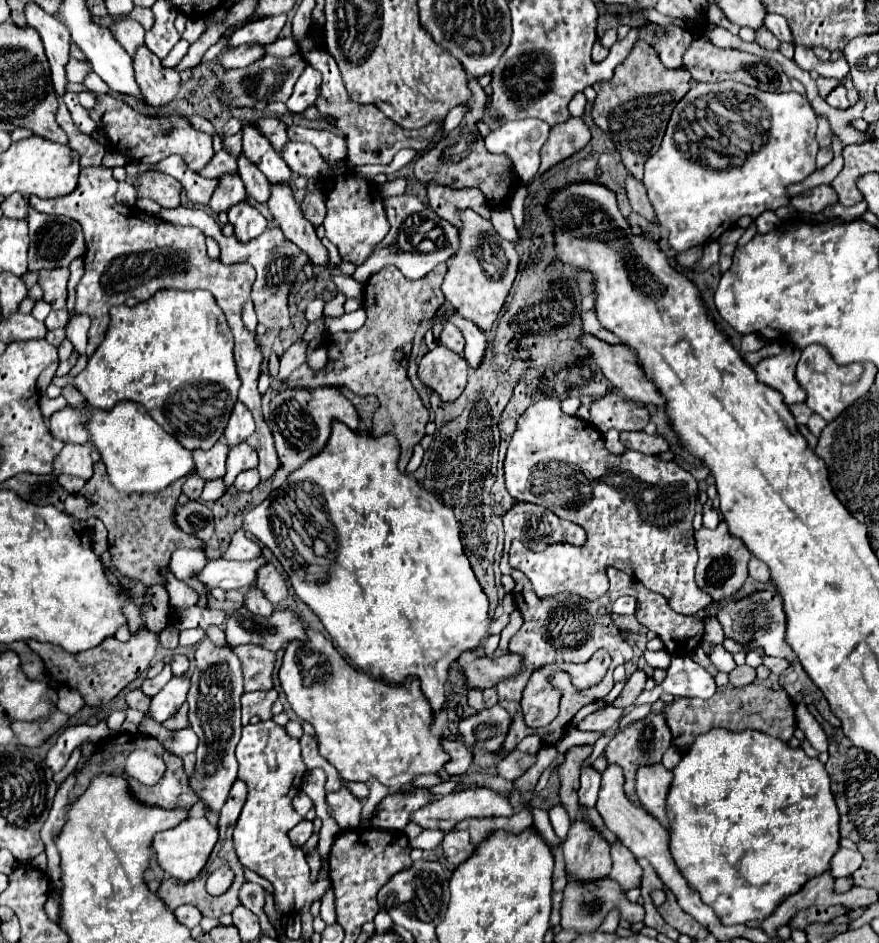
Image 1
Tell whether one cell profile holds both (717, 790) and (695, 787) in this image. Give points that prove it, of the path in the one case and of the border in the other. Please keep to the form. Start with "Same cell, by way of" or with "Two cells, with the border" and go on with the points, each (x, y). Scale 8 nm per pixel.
Same cell, by way of (706, 790)

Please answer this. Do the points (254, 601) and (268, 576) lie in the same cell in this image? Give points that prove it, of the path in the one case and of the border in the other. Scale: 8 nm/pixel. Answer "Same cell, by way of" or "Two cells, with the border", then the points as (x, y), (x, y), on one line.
Two cells, with the border (255, 586), (259, 588), (259, 590), (261, 590), (261, 592), (263, 592), (264, 595), (266, 595), (268, 601), (271, 602), (271, 604), (274, 607)

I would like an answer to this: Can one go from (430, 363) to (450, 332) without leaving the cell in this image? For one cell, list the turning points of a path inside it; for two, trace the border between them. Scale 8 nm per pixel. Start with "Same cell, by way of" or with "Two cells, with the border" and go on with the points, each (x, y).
Two cells, with the border (439, 343), (443, 344), (444, 347), (449, 348), (449, 350), (452, 350), (453, 352), (462, 355)

